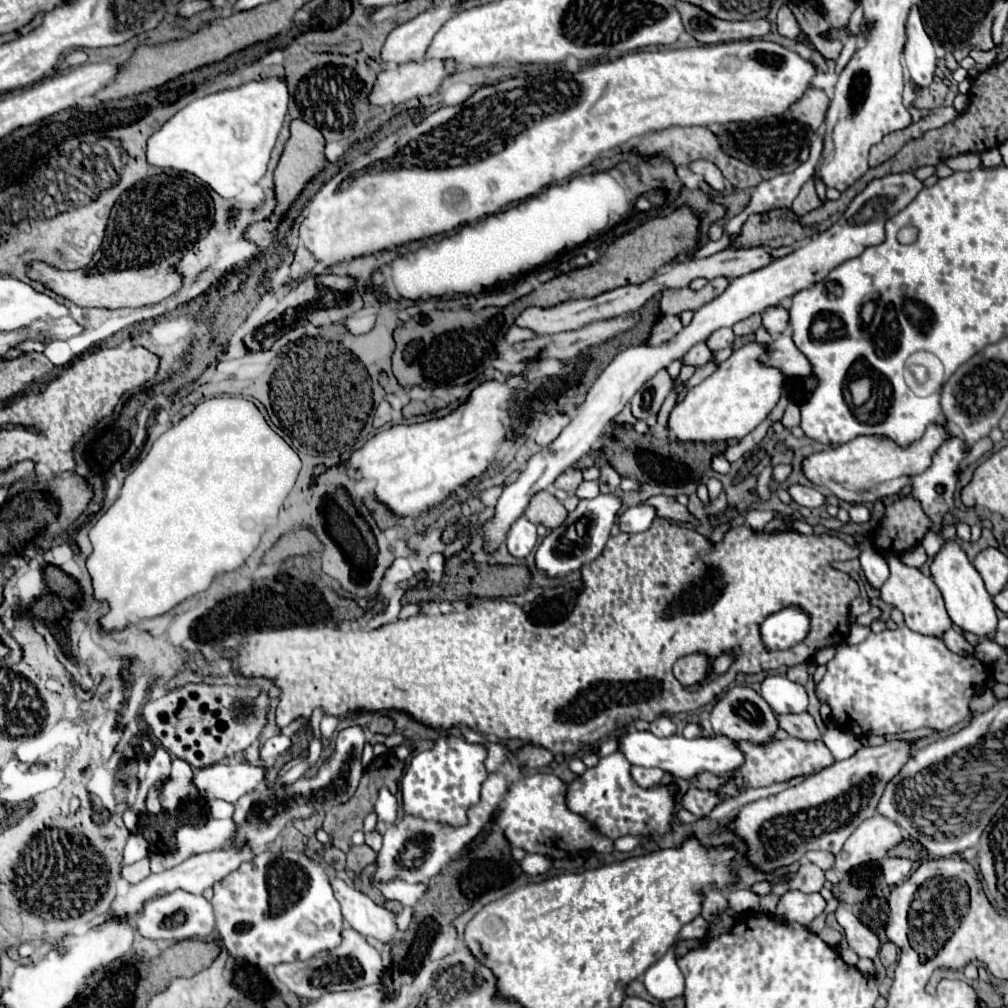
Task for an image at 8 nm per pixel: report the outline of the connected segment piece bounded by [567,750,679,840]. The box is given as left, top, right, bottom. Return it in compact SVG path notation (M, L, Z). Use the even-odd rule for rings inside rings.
M617 750L605 758L599 758L599 764L595 768L589 768L583 776L569 782L567 792L567 806L583 814L587 820L591 820L605 836L619 838L627 834L665 834L671 830L669 822L675 816L675 796L679 794L677 788L671 786L655 786L649 790L639 788L631 774L631 764L627 758Z

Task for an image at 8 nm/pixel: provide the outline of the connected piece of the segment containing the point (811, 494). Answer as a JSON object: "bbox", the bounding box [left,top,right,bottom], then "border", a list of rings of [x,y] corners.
{"bbox":[787,484,825,508],"border":[[[793,484],[787,490],[791,494],[791,498],[799,504],[799,506],[807,506],[807,508],[817,508],[825,504],[825,496],[821,490],[811,488],[811,486],[801,486],[801,484]]]}

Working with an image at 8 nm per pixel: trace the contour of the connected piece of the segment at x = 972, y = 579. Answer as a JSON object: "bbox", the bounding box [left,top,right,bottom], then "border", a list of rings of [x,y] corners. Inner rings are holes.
{"bbox":[931,540,997,640],"border":[[[953,540],[945,542],[943,548],[937,552],[937,556],[931,564],[931,574],[933,574],[933,582],[937,584],[937,588],[943,594],[945,608],[947,608],[947,614],[953,620],[953,624],[963,628],[965,632],[977,634],[983,640],[993,640],[995,632],[997,632],[997,612],[993,606],[993,598],[985,590],[985,584],[983,584],[983,578],[979,576],[979,572],[973,568],[973,564],[967,560],[965,552]]]}

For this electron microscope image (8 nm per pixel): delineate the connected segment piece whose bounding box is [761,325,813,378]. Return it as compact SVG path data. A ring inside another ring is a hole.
M788 325L783 332L775 334L775 340L769 344L769 350L761 360L765 364L777 366L787 376L797 376L797 378L811 376L813 368L809 366L809 360L805 358L805 354L801 354L801 350L797 350L792 334L791 325Z

